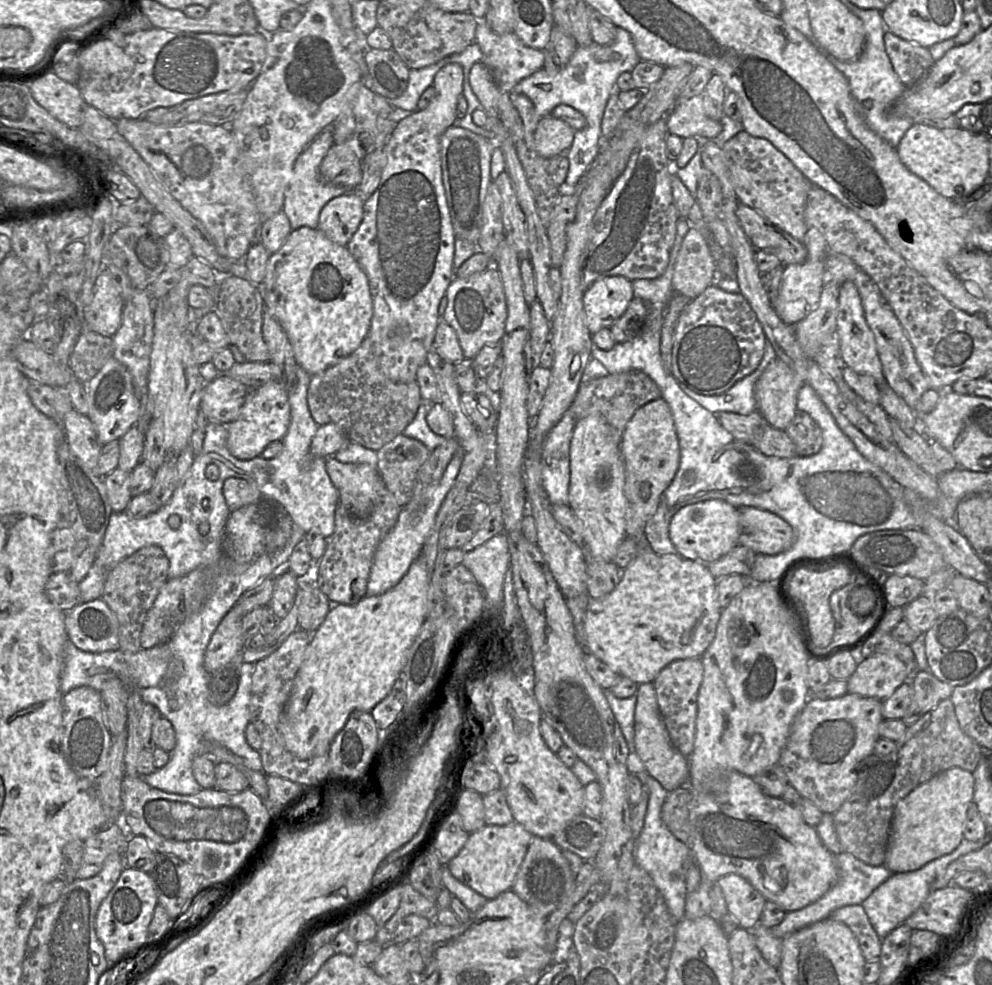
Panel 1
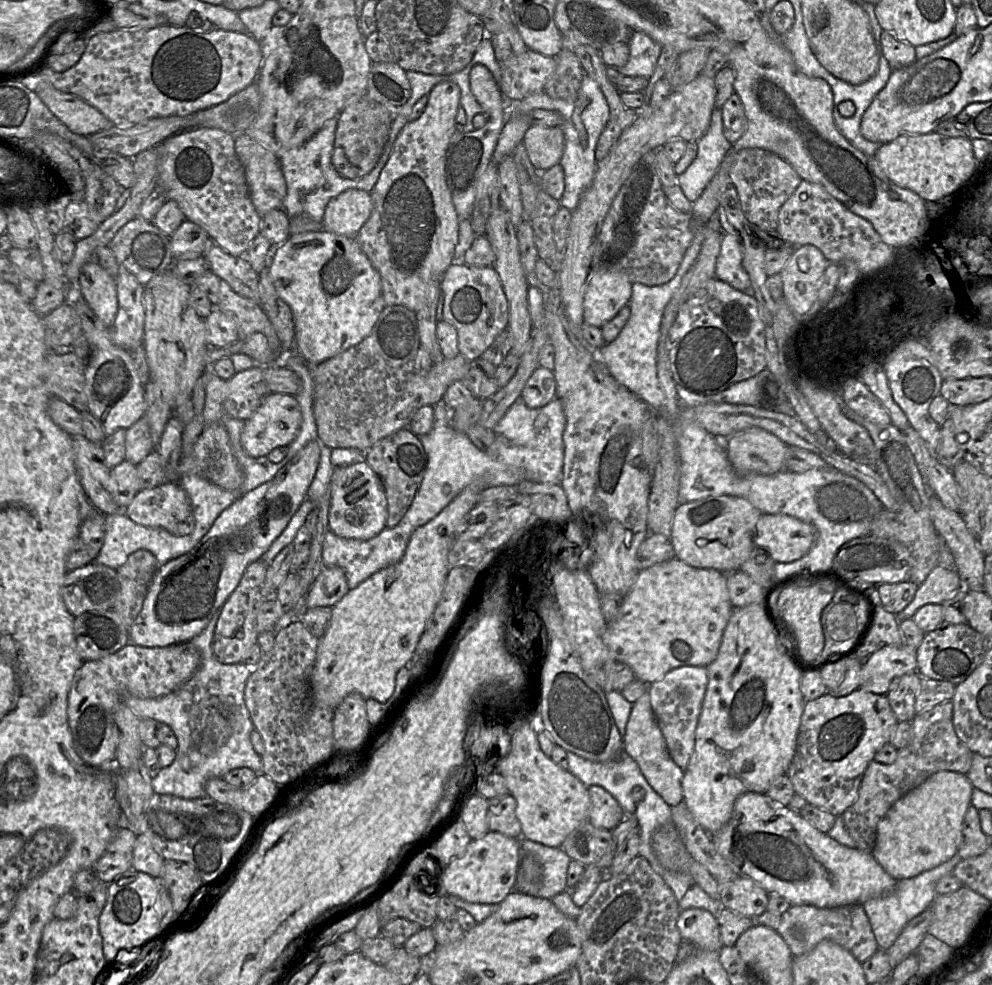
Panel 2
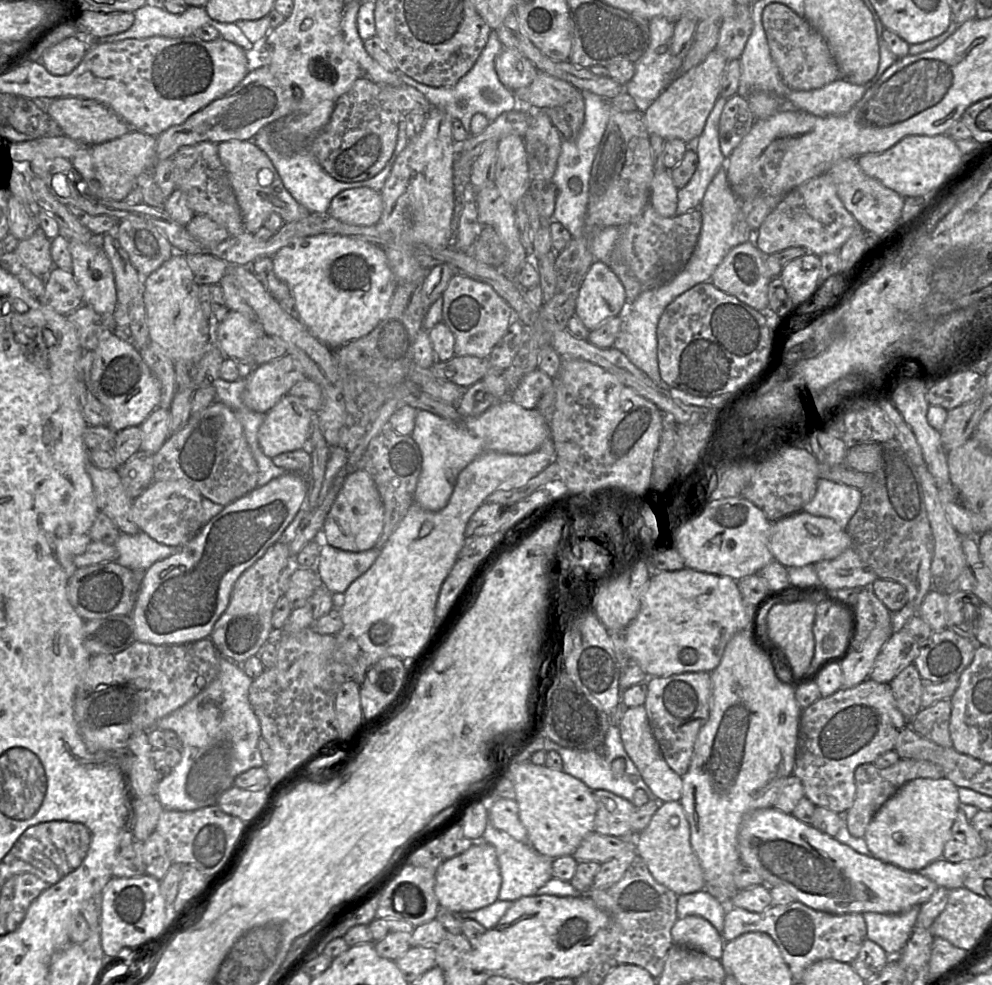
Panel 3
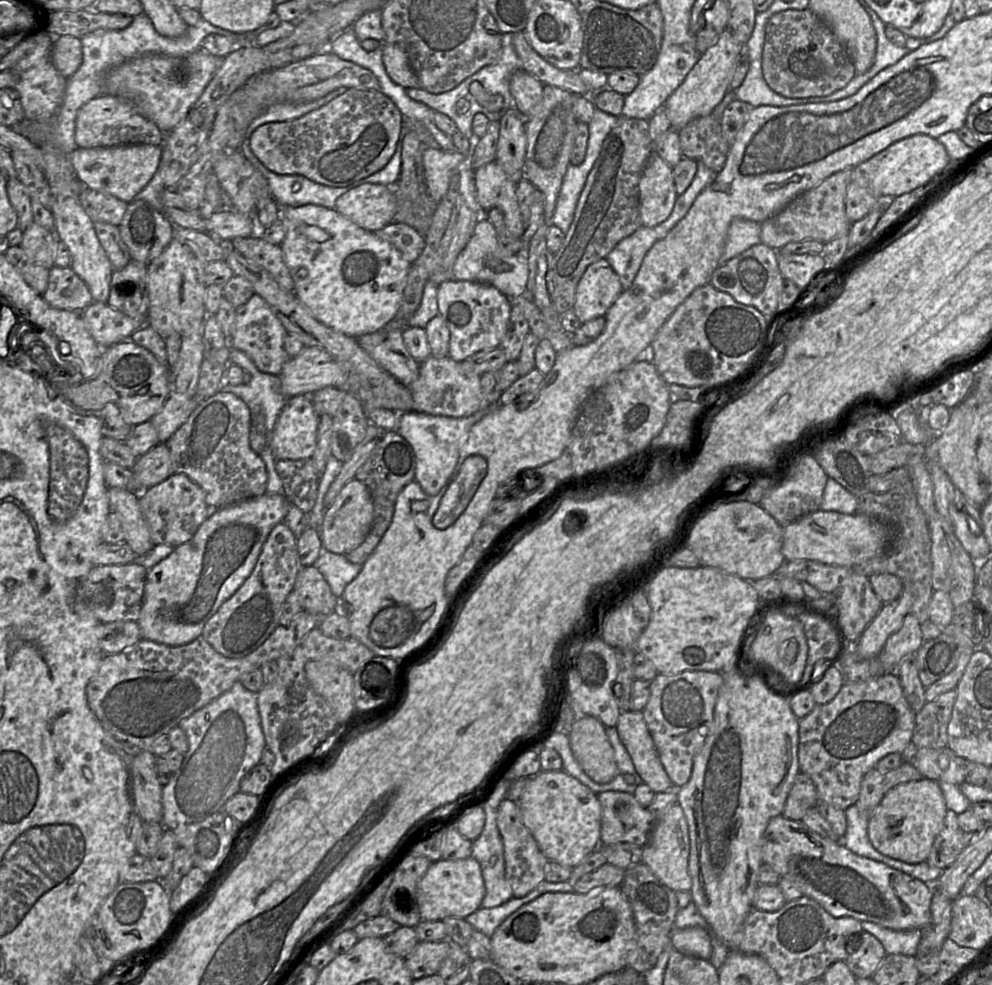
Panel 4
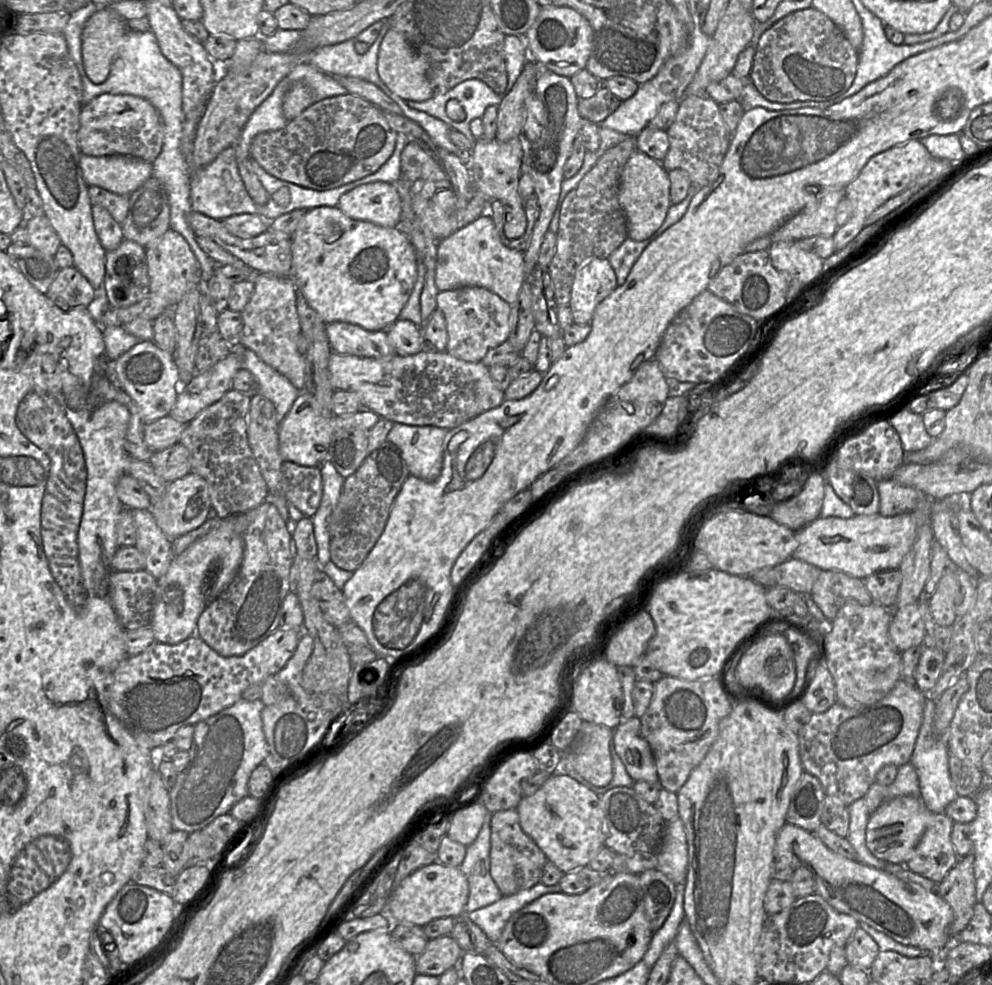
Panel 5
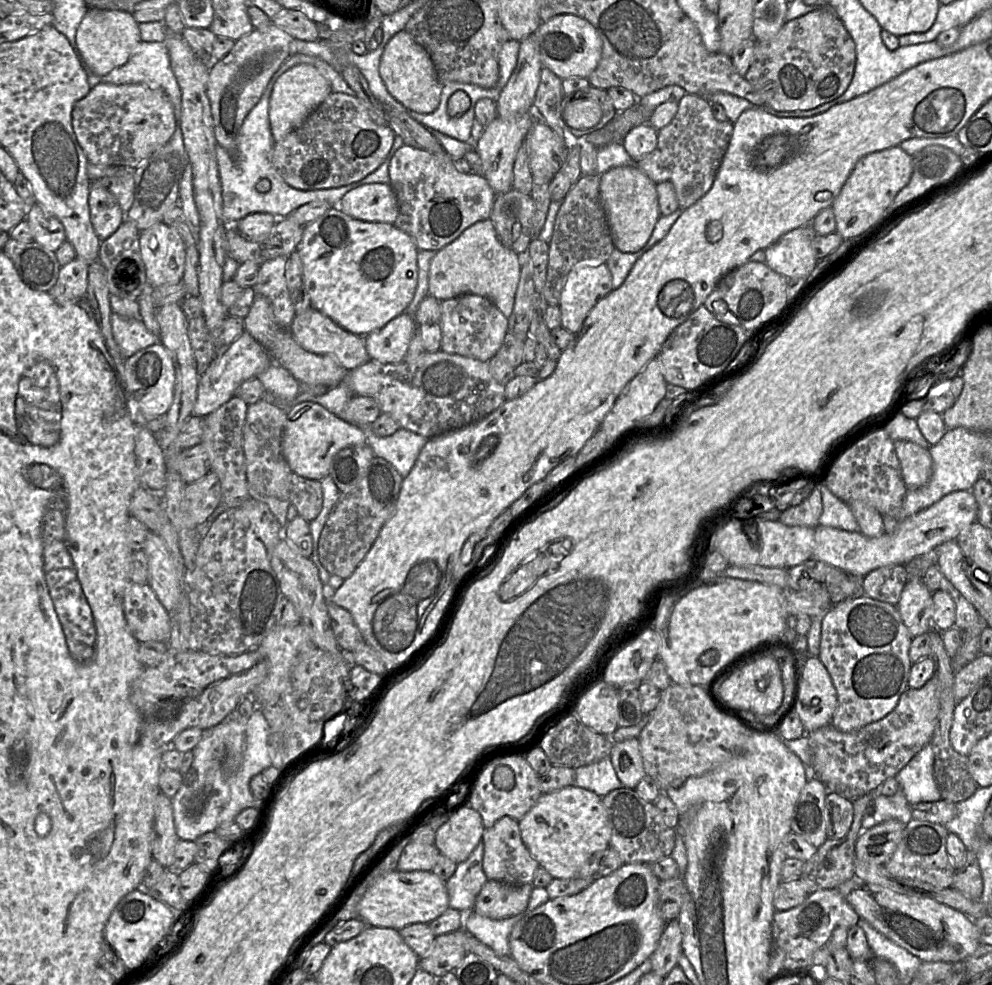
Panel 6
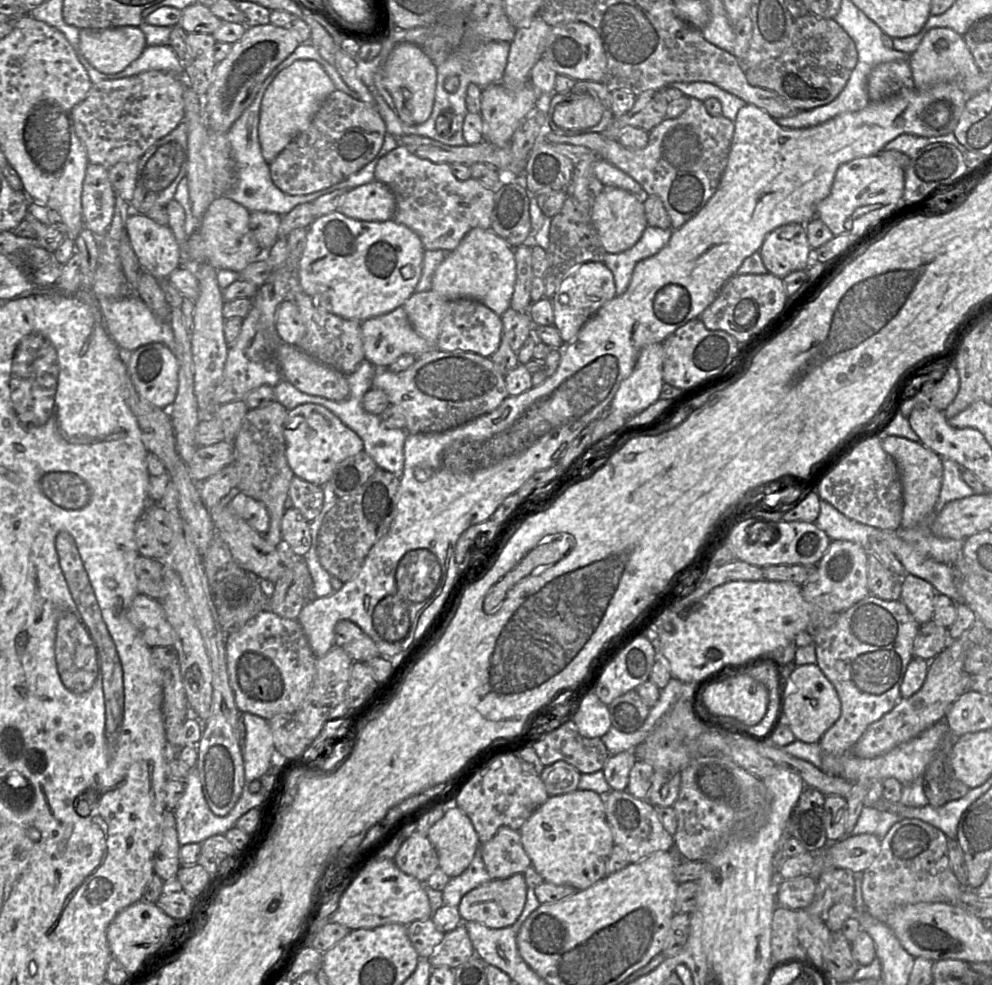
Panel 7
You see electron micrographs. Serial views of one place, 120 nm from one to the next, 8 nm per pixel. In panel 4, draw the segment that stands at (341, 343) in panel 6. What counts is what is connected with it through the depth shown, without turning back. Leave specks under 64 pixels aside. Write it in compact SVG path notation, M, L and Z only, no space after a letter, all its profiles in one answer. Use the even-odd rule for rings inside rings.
M401 329L378 330L357 338L358 344L384 370L409 387L419 377L420 363L406 348Z

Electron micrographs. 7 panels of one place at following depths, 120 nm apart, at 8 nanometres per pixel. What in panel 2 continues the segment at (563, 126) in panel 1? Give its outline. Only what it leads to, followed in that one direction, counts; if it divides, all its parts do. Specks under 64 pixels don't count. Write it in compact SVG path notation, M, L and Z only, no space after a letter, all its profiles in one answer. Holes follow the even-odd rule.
M536 124L527 130L522 143L533 167L543 172L559 164L564 152L565 137L560 126Z

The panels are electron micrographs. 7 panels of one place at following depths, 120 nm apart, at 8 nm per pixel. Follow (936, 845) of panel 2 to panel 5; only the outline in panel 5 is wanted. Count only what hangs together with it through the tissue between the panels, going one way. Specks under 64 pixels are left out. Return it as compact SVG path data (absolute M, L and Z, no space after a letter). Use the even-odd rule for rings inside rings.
M898 796L883 803L870 815L866 827L866 845L881 860L904 864L911 857L933 813L920 797Z

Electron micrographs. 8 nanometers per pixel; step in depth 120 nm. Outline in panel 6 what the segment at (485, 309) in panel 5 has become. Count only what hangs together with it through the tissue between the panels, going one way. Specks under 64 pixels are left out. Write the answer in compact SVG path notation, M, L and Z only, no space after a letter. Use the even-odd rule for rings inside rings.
M462 294L443 300L440 305L442 351L483 362L488 362L498 353L508 332L508 318L489 299L475 294Z

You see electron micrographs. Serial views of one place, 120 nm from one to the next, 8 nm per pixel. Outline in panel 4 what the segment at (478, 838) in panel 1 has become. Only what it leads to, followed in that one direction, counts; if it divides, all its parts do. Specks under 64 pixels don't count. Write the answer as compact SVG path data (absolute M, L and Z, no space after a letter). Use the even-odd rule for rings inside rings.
M472 857L432 862L416 886L416 903L422 921L444 920L447 917L465 919L481 908L485 885L480 864Z

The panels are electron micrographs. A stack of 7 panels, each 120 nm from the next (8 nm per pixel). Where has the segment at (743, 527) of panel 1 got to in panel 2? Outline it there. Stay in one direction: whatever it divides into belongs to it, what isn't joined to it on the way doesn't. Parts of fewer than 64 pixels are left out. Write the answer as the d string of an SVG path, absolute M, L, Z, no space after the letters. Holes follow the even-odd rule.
M761 514L753 538L756 547L783 563L802 558L815 540L813 525L786 514Z

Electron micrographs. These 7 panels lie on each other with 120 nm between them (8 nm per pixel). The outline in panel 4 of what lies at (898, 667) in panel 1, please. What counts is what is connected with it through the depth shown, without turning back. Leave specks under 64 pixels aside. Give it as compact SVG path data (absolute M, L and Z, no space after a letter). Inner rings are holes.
M908 613L878 656L886 673L895 673L902 659L910 653L916 653L923 642L921 624L913 614Z

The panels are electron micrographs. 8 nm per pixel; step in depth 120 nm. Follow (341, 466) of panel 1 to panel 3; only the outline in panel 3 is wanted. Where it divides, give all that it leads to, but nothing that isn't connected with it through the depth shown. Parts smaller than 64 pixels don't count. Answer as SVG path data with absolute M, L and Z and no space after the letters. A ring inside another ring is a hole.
M356 469L346 476L332 504L322 529L323 543L348 552L373 548L382 532L384 506L375 482L364 470Z

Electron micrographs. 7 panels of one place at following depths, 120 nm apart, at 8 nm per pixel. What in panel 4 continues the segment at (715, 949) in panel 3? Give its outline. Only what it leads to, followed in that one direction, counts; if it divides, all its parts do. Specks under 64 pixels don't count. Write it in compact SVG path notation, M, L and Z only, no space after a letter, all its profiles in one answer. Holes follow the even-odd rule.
M700 927L675 928L671 934L672 947L687 955L709 960L712 955L712 942L709 933Z

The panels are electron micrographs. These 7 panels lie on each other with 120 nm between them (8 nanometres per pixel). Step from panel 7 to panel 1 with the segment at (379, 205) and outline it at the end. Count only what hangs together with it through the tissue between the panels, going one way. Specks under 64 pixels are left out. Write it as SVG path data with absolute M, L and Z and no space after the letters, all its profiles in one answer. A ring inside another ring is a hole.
M355 192L331 199L320 212L318 229L334 243L347 246L362 222L364 203Z

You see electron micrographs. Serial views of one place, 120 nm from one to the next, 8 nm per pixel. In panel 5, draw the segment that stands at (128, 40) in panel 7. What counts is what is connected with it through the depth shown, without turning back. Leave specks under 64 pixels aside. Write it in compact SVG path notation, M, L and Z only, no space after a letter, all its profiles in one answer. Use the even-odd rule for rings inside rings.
M102 6L86 22L82 32L82 57L89 79L99 84L111 71L115 54L123 45L128 20L123 19L110 6Z

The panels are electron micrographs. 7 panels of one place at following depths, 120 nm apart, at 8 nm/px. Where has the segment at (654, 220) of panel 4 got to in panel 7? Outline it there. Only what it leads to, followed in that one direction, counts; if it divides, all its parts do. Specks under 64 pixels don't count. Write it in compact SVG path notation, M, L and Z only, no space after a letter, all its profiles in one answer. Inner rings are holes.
M604 186L592 206L592 222L608 254L624 252L639 241L648 226L644 199L621 188Z

